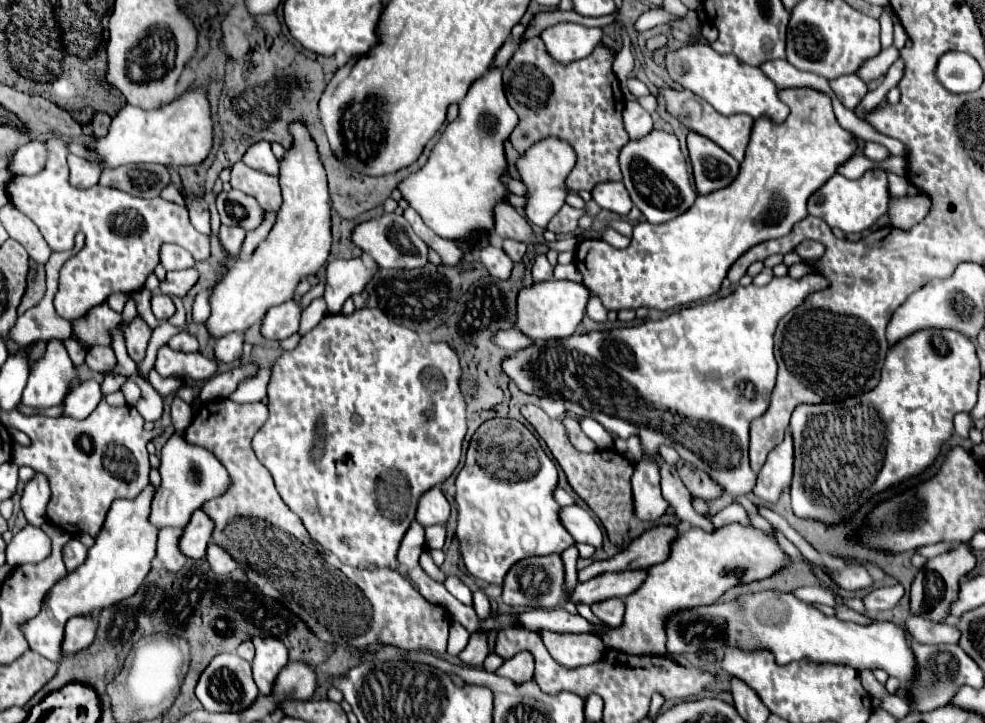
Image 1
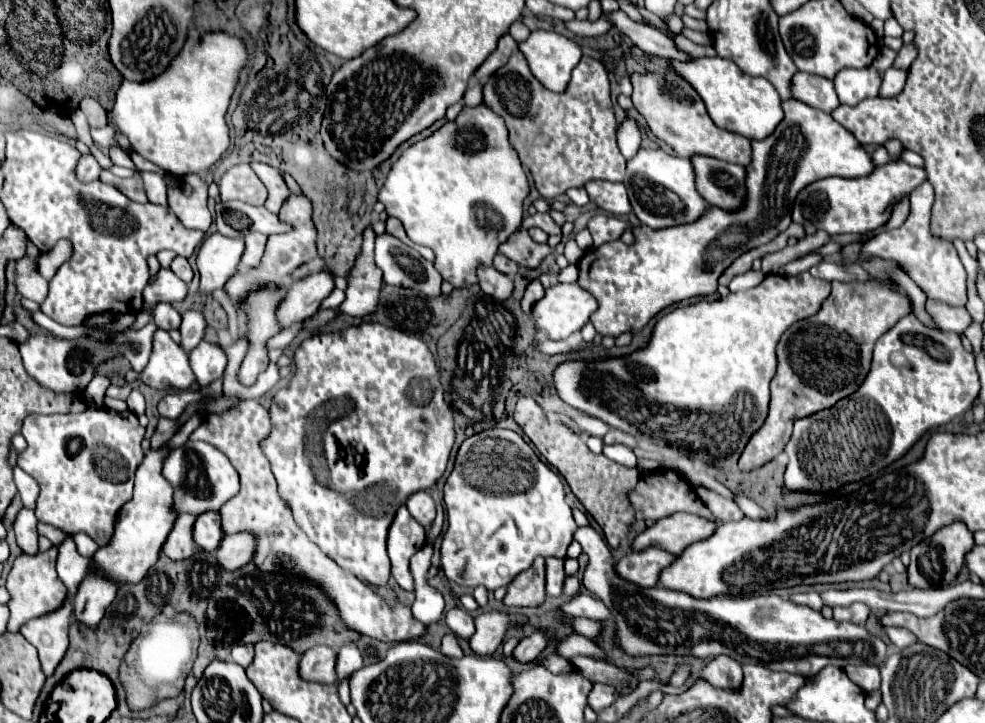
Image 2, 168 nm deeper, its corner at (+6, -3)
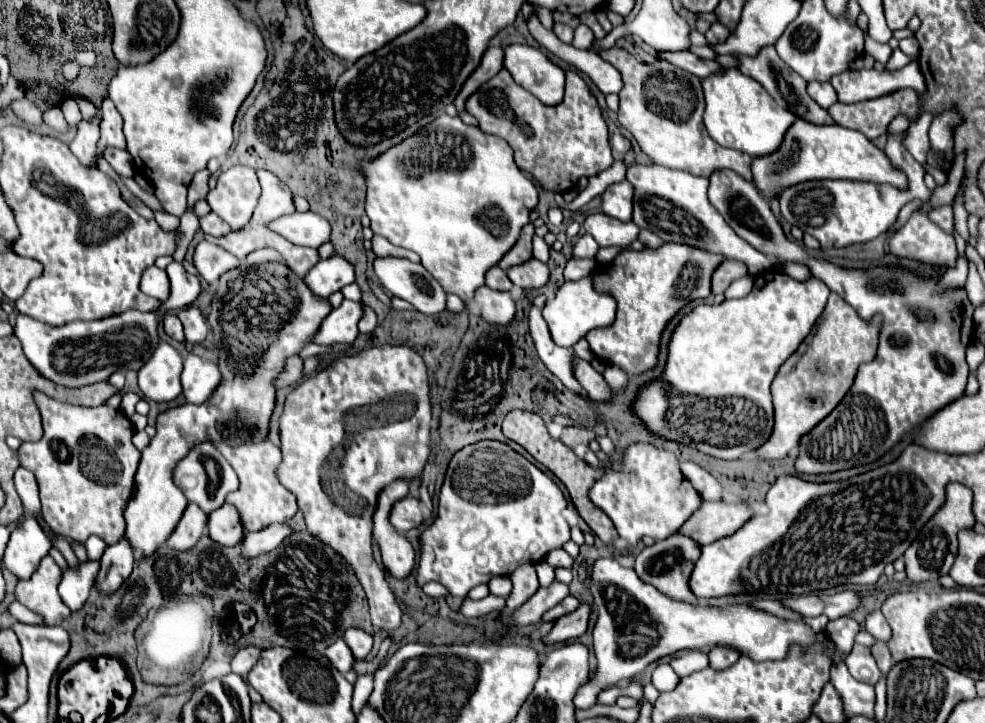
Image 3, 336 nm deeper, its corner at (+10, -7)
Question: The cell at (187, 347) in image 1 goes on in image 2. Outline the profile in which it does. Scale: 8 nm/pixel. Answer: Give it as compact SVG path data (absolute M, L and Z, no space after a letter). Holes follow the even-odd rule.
M186 310L182 316L182 326L180 326L180 334L182 334L182 348L184 350L192 350L198 346L198 342L204 338L204 330L206 330L206 320L202 316L200 310Z

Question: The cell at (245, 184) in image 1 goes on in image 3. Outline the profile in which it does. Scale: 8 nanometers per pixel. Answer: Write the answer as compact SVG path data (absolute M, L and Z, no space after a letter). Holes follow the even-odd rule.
M232 166L216 180L216 188L210 190L206 196L212 212L226 220L232 230L246 226L260 198L256 172L248 166Z

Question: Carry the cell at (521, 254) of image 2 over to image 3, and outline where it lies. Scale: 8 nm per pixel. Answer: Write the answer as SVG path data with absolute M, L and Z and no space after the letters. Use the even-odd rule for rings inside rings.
M536 258L516 264L508 270L510 280L520 288L542 288L548 282L548 266Z

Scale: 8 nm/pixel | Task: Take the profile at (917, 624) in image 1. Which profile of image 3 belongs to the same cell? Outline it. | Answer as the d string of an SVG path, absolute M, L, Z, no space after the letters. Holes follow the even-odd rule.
M880 610L868 614L868 618L866 618L866 630L868 630L874 638L880 638L880 640L886 640L886 642L888 642L890 636L892 636L890 626L886 624L886 618L882 616Z

